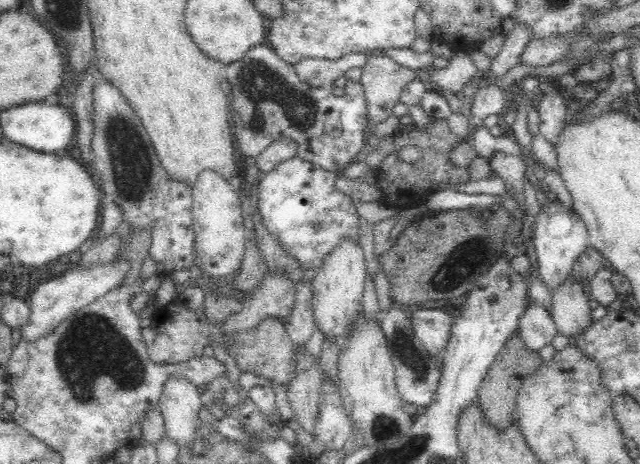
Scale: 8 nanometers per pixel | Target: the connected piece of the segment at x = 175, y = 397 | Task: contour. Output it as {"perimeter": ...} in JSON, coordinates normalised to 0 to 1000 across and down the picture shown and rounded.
{"perimeter":[[[267,808],[256,823],[245,881],[256,901],[258,938],[273,946],[280,966],[294,959],[311,922],[309,888],[317,856],[313,841],[280,808]]]}

